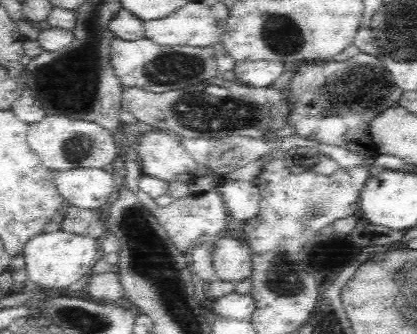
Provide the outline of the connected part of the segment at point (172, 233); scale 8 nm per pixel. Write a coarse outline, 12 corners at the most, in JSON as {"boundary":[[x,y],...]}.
{"boundary":[[221,185],[165,207],[137,199],[183,253],[226,227]]}

